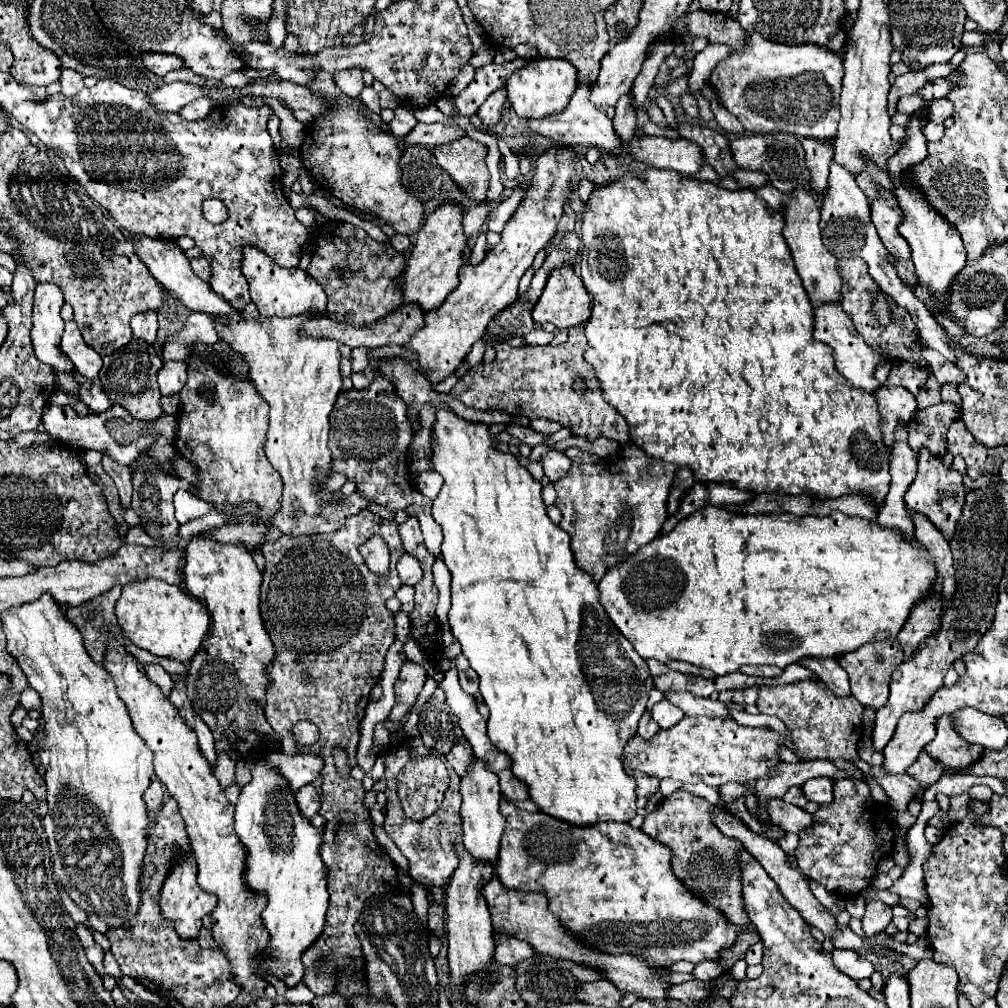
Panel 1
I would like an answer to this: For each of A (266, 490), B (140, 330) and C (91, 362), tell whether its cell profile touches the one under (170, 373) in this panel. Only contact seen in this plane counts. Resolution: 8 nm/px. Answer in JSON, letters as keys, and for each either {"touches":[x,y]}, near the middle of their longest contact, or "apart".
{"A":{"touches":[186,378]},"B":"apart","C":"apart"}

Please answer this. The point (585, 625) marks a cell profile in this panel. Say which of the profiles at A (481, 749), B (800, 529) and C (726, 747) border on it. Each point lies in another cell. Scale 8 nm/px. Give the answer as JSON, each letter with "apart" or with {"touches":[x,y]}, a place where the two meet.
{"A":{"touches":[495,746]},"B":{"touches":[615,625]},"C":{"touches":[623,754]}}

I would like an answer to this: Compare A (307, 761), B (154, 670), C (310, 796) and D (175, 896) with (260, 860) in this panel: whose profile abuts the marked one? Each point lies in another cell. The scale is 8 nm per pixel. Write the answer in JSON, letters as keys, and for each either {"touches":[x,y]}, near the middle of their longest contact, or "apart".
{"A":{"touches":[279,774]},"B":"apart","C":{"touches":[299,808]},"D":"apart"}

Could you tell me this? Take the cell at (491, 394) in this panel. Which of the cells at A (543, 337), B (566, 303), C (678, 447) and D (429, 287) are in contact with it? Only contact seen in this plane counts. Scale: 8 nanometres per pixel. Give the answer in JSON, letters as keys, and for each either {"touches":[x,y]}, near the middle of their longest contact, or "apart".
{"A":{"touches":[537,344]},"B":{"touches":[575,326]},"C":{"touches":[617,413]},"D":"apart"}

